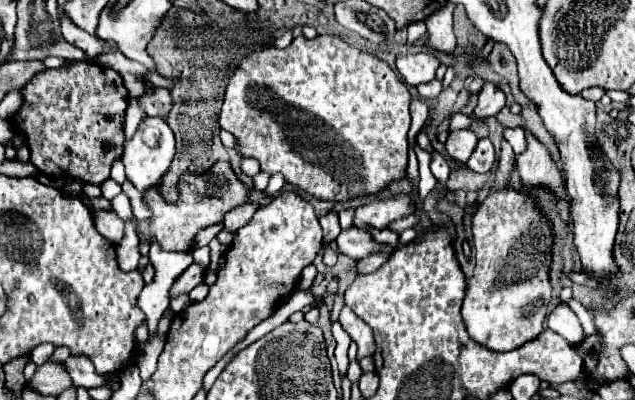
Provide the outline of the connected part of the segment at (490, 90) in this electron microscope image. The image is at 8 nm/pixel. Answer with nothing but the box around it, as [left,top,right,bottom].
[474,82,506,118]

